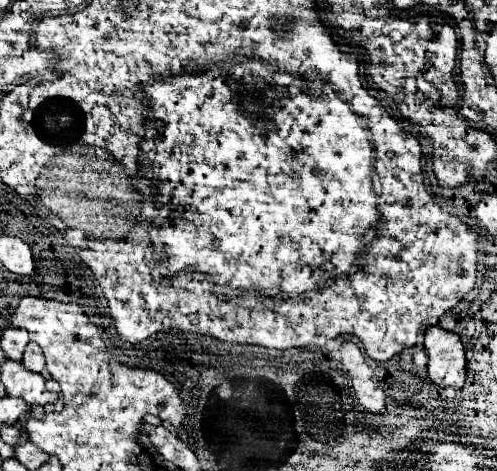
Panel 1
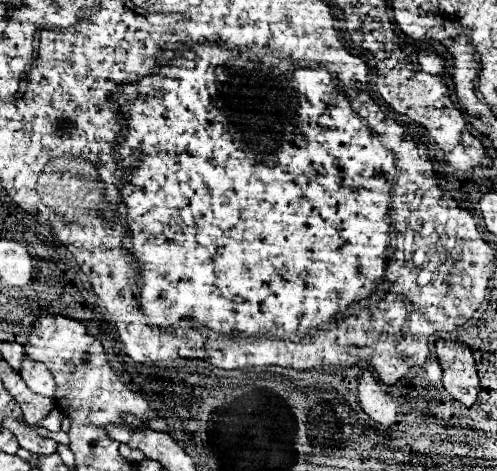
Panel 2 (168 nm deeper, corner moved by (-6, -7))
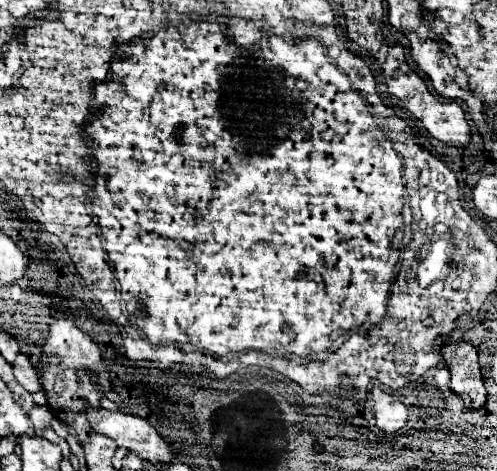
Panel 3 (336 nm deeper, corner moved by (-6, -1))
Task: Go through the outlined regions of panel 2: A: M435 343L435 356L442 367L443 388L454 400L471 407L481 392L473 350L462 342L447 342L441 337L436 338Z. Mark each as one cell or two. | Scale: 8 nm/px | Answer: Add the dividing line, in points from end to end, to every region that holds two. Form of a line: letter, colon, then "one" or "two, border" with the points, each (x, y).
A: one

